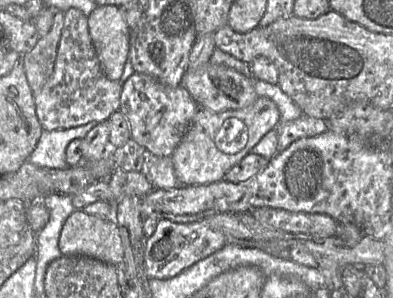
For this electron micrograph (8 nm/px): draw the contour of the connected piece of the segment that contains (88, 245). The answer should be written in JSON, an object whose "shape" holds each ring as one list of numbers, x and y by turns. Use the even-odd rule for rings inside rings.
{"shape":[[75,209,65,221,59,238,59,249,63,256,83,255,115,266,124,261,124,246,114,217,90,215,82,209]]}

